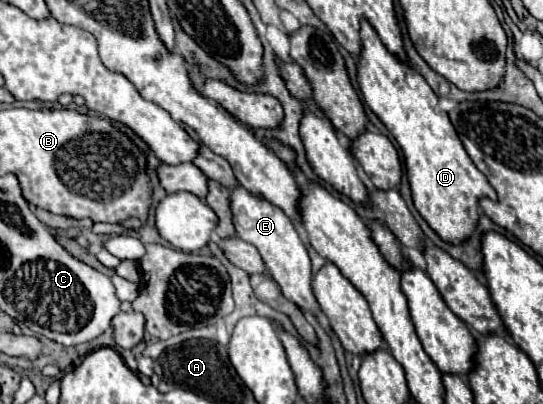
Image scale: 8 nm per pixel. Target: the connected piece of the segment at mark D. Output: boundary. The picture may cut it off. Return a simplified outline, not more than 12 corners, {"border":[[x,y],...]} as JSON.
{"border":[[359,22],[361,96],[445,242],[497,194],[425,78]]}

